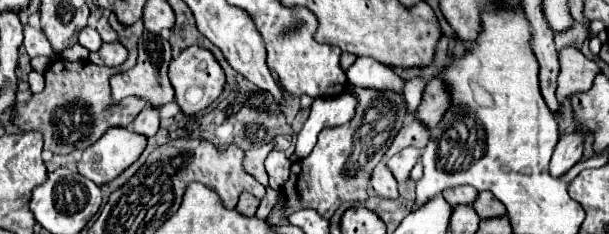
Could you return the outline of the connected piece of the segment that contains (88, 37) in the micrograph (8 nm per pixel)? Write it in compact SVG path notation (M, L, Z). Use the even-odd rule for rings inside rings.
M86 26L78 34L78 44L84 46L86 50L90 50L90 52L96 52L102 46L102 40L100 40L100 34L96 34L96 30L92 26Z

